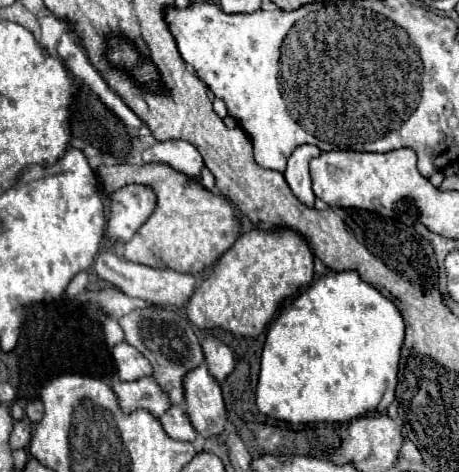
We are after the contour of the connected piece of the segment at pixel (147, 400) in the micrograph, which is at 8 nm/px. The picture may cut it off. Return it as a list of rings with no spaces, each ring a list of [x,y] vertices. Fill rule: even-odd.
[[[145,377],[145,379],[133,381],[133,383],[121,383],[119,381],[113,385],[113,389],[115,389],[119,403],[121,403],[125,413],[143,407],[143,409],[149,409],[153,415],[159,417],[171,407],[167,393],[155,383],[153,377]]]

